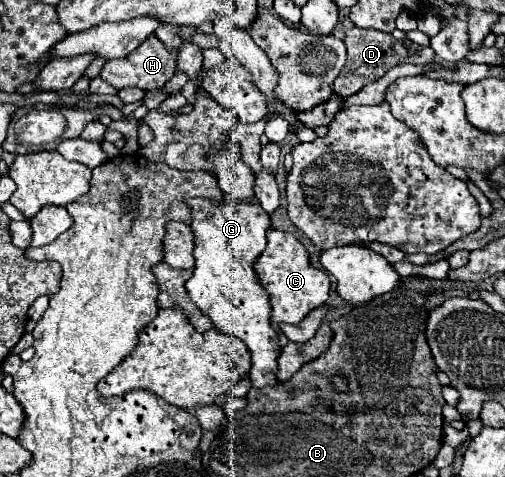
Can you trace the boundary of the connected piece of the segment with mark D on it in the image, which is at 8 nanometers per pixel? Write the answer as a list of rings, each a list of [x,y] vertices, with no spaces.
[[[358,26],[350,28],[346,32],[346,38],[344,38],[344,44],[348,48],[348,60],[344,64],[344,70],[338,74],[336,82],[334,82],[334,92],[340,94],[340,96],[352,96],[356,94],[362,86],[378,80],[380,76],[384,76],[390,68],[394,68],[396,64],[402,64],[402,62],[412,62],[412,64],[428,64],[436,58],[434,50],[430,46],[418,46],[416,44],[416,52],[410,52],[412,50],[412,42],[408,40],[396,40],[392,34],[384,34],[380,30],[362,30]]]

